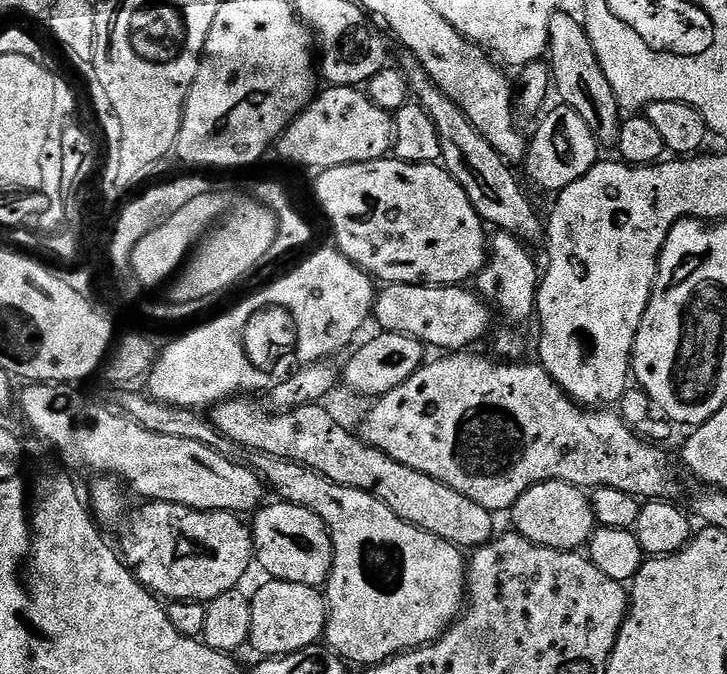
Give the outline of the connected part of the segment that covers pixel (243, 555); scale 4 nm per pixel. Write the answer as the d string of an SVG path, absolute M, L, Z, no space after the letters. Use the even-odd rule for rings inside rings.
M161 500L144 502L141 505L132 517L127 517L128 529L124 532L122 559L131 568L136 581L157 597L168 602L207 602L218 598L218 594L233 591L239 585L236 583L247 574L248 567L253 567L252 530L247 523L240 521L243 519L239 515L230 512L199 512L181 504Z

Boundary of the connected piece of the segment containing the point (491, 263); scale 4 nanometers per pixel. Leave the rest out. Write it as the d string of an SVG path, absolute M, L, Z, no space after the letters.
M497 231L495 235L496 237L493 235L490 240L488 263L484 265L480 275L475 277L474 288L499 315L501 312L510 323L524 324L528 319L533 319L536 311L536 296L540 292L542 268L541 265L536 265L536 260L532 257L533 249L523 240L510 235L509 232Z

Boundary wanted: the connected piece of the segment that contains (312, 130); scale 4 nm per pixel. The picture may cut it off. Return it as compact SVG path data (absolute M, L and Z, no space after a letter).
M328 86L313 99L312 103L293 120L292 125L281 134L278 141L280 156L292 164L301 164L304 168L336 168L339 164L357 164L371 160L385 159L394 148L394 116L382 110L368 97L367 91L359 87L338 88Z

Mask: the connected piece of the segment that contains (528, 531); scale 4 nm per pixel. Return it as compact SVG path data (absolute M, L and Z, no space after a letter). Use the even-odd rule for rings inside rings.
M551 480L542 482L538 486L530 486L530 490L526 490L526 494L522 494L522 498L518 498L518 502L514 502L514 506L510 510L511 516L511 527L521 536L525 536L526 539L538 546L546 546L563 552L583 549L598 527L589 493L585 489L577 488L576 485L567 484L561 480Z

